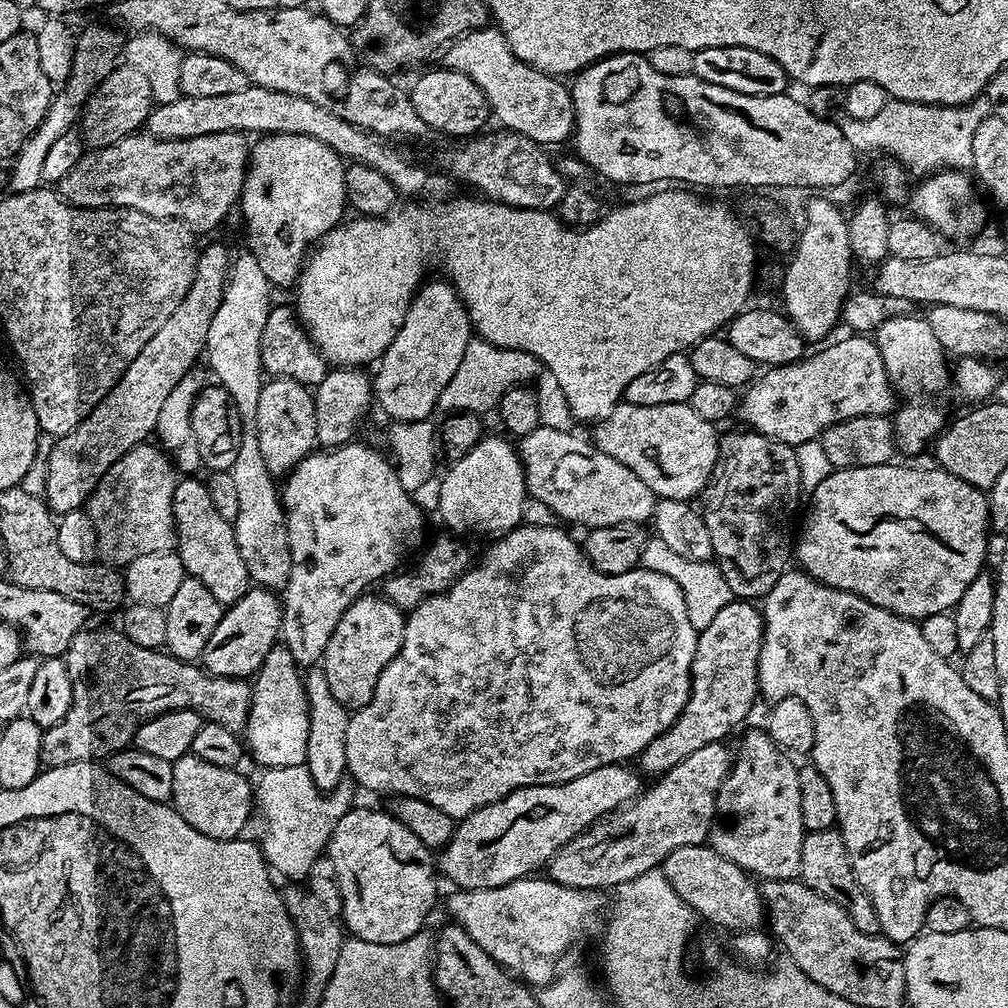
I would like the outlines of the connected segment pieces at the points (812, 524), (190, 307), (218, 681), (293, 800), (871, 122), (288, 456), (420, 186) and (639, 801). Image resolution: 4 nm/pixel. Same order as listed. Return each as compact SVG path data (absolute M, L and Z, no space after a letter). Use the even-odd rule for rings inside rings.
M889 462L882 466L862 466L861 468L838 468L832 471L828 478L820 486L810 492L812 509L808 512L808 521L804 524L804 533L799 533L794 544L794 560L803 571L813 576L818 582L822 582L831 588L846 590L850 594L858 594L874 606L882 606L882 610L890 610L894 614L906 617L907 620L917 622L925 620L930 614L942 614L952 612L955 609L958 598L966 594L966 586L978 578L978 574L985 571L984 555L988 552L988 536L990 537L990 525L988 522L988 497L985 489L970 486L962 478L950 474L939 466L932 468L907 468L904 464Z
M208 244L199 249L196 257L196 269L194 270L194 282L190 282L190 290L186 290L186 298L178 302L178 310L166 318L166 323L158 329L158 334L138 350L138 358L130 362L130 366L118 378L118 382L90 410L90 414L70 434L59 437L56 444L48 452L48 461L43 465L46 470L46 482L42 489L43 499L53 513L63 514L76 509L83 509L87 505L89 496L98 486L99 480L108 471L110 466L119 462L128 450L134 446L145 443L155 433L158 414L161 413L162 406L165 405L166 398L170 395L170 390L177 386L182 376L186 375L192 368L197 367L198 359L205 355L207 346L207 335L209 333L210 322L214 319L214 314L222 304L224 288L228 284L228 273L230 265L230 250L224 244Z
M92 627L81 630L68 643L68 651L62 657L70 670L72 705L70 710L66 710L66 718L62 722L44 729L40 751L40 763L44 768L103 761L115 752L125 751L133 743L136 727L140 724L158 714L173 712L179 708L194 710L207 723L226 726L231 732L240 734L245 731L252 696L247 679L212 676L199 663L180 660L176 656L169 656L167 651L130 642L123 631Z
M305 764L267 768L256 782L258 808L262 810L266 834L260 838L261 851L269 867L279 876L292 882L307 879L309 870L325 853L334 826L355 805L358 786L350 776L341 779L335 789L327 793L321 804L316 804L317 787Z
M986 94L976 96L968 104L954 107L906 103L890 98L874 118L862 121L845 117L839 125L843 137L857 153L885 152L888 158L909 173L912 171L916 178L923 178L934 172L971 169L974 133L984 118L990 115L993 115L992 103Z
M268 378L258 397L258 441L263 461L276 478L287 477L317 447L316 423L314 422L315 395L304 384L290 378Z
M250 86L235 94L222 94L215 98L194 98L181 94L176 101L156 104L148 115L147 135L159 140L185 140L202 138L202 134L222 134L238 132L249 134L302 134L326 142L330 150L337 152L348 162L374 166L378 174L386 174L397 193L404 198L448 198L453 195L453 181L443 171L427 172L420 164L411 164L402 153L391 148L391 143L381 142L372 133L354 126L338 114L302 98L298 94L286 94L282 90L270 90ZM452 192L452 193L451 193Z
M721 742L702 747L655 782L643 789L635 800L604 816L566 846L562 846L546 865L547 879L571 888L615 890L642 874L659 869L665 858L682 846L703 844L714 827L716 799L729 770L734 752Z

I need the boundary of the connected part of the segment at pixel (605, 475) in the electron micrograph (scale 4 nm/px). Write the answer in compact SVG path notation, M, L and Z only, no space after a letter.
M539 427L530 434L519 437L518 451L524 467L524 481L529 497L540 504L545 504L556 516L569 520L572 524L585 524L591 530L602 526L647 523L656 507L657 497L632 470L623 466L609 455L596 449L591 439L576 436L575 431L563 432L546 427Z

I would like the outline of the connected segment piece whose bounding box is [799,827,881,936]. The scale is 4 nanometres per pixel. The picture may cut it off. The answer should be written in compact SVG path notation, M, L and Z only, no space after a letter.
M839 827L804 833L799 879L803 880L806 886L810 886L810 890L818 890L822 898L830 898L830 902L838 902L838 906L850 916L850 922L854 922L854 926L858 926L862 934L881 935L878 914L874 914L874 906L854 874L850 854L846 850L846 842L842 838Z

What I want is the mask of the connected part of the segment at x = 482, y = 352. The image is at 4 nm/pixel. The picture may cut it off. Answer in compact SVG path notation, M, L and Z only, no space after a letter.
M474 338L466 346L466 354L462 354L462 363L450 378L446 390L436 403L436 412L447 414L450 412L478 412L487 414L499 405L502 394L511 388L531 385L536 382L545 366L534 354L526 354L526 350L510 350L502 346L494 346L488 340Z

